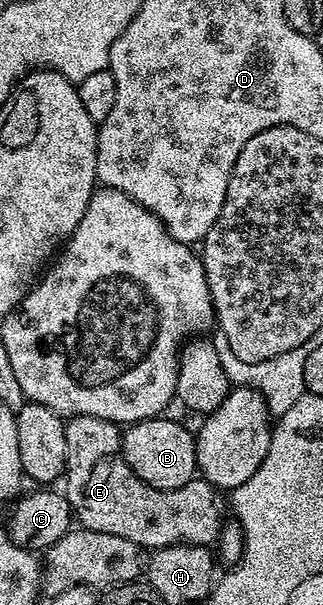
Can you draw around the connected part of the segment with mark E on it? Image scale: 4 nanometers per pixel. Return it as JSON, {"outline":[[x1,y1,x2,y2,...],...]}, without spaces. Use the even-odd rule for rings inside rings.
{"outline":[[78,416,65,421,64,431,68,445,68,465,62,475,62,493,71,506,75,521,81,527,125,537,148,552,181,544,211,547,219,539,220,532,226,525,224,506,220,503,222,494,204,477,191,478,177,490,159,490,143,482,132,471,130,464,126,464,123,454,120,453,122,430,117,423,98,416]]}

